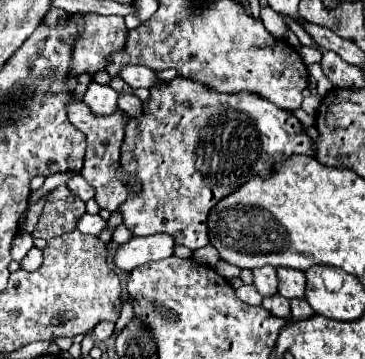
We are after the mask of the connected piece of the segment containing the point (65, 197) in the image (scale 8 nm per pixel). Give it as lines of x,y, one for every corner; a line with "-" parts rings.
65,185
55,187
45,201
45,207
39,215
39,223
31,233
35,239
53,239
75,229
75,223
85,213
85,203
79,201

